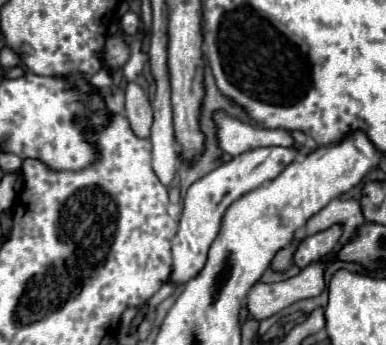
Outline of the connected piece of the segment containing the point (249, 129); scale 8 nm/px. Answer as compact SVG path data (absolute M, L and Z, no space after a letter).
M217 113L215 121L219 127L219 145L233 157L259 147L293 147L295 143L291 133L283 129L261 129L223 113Z

